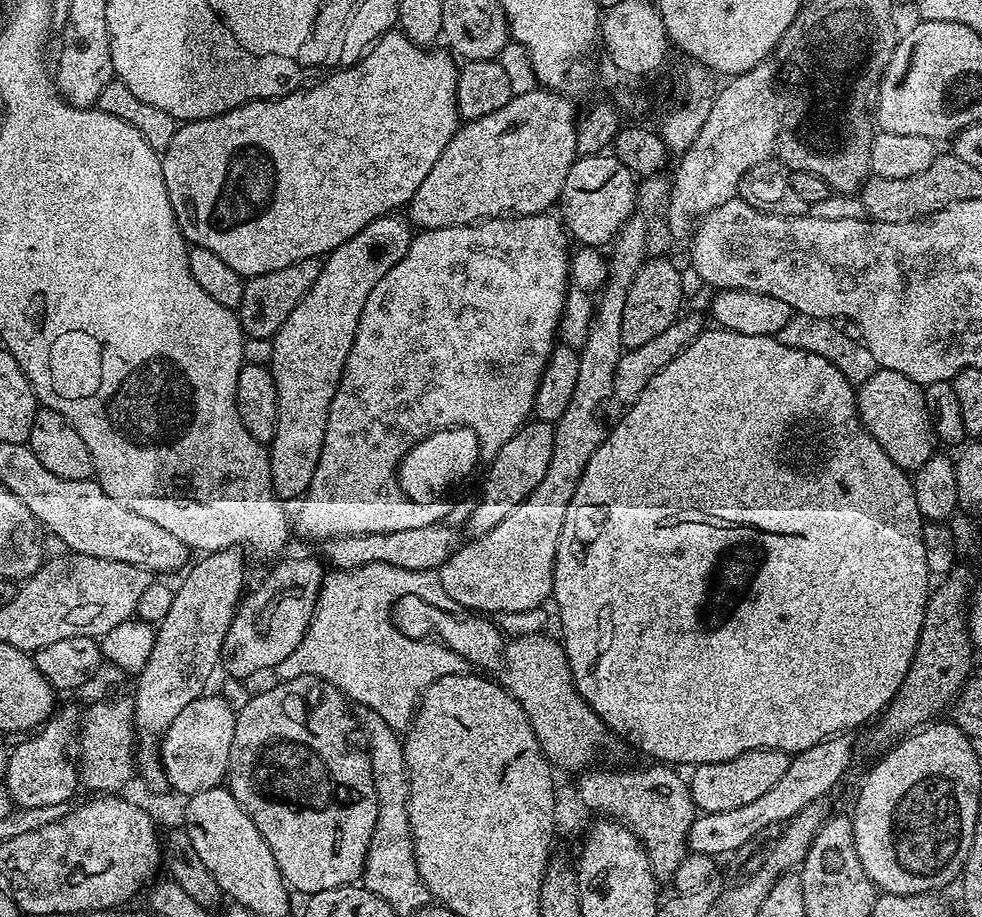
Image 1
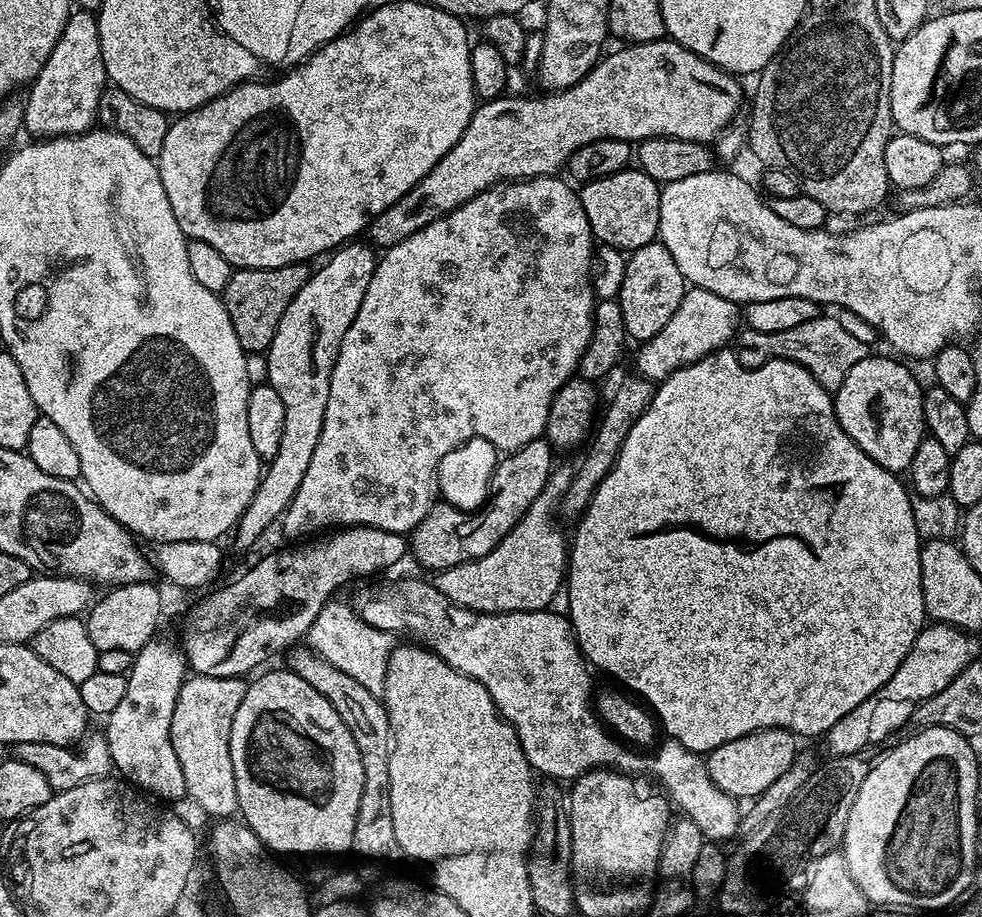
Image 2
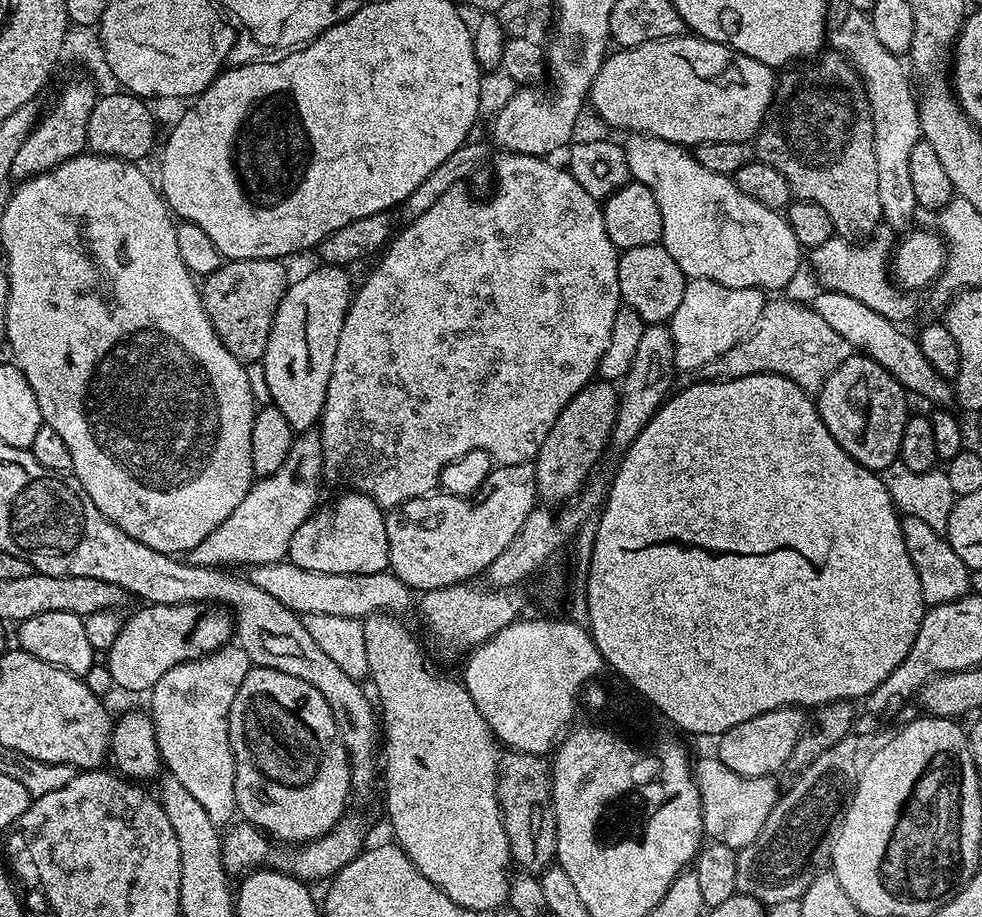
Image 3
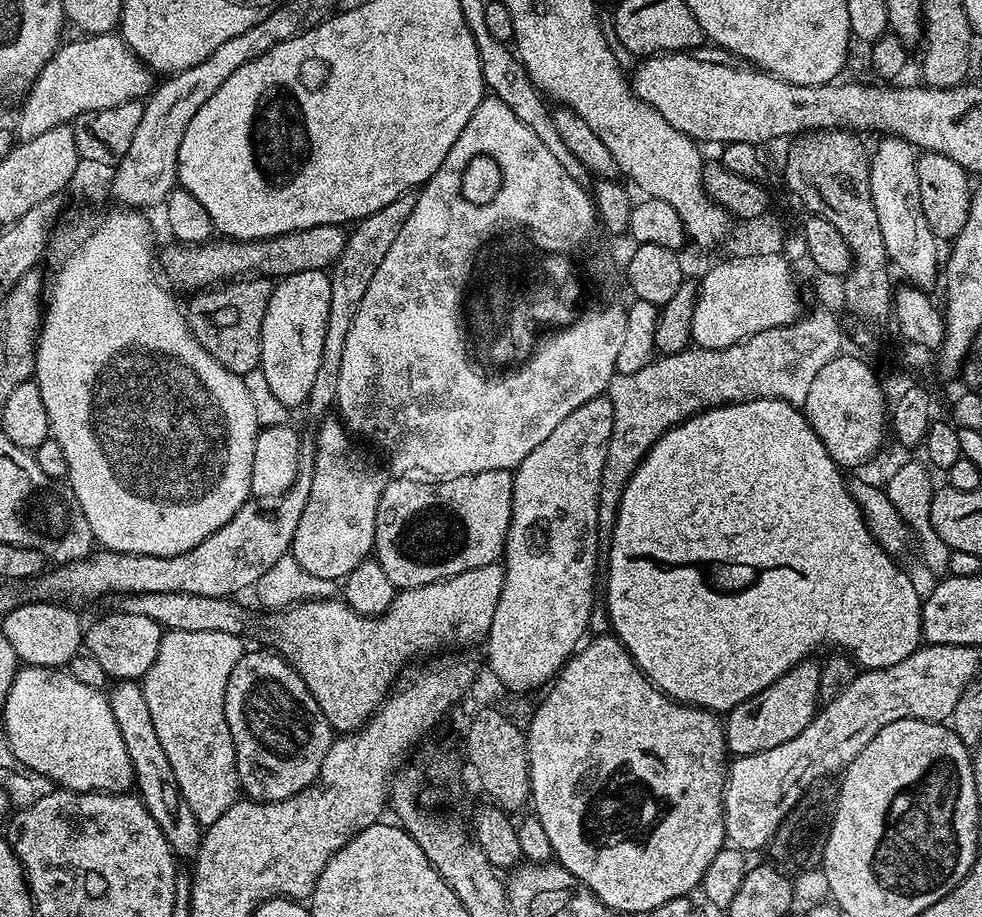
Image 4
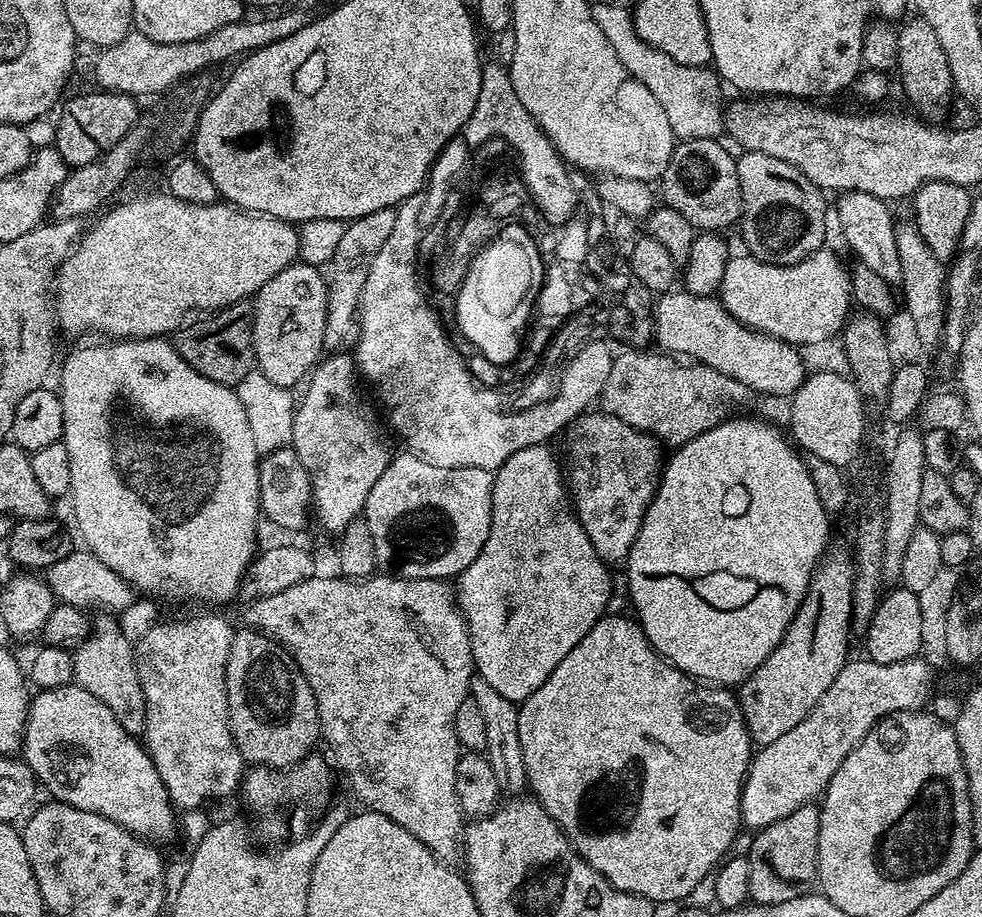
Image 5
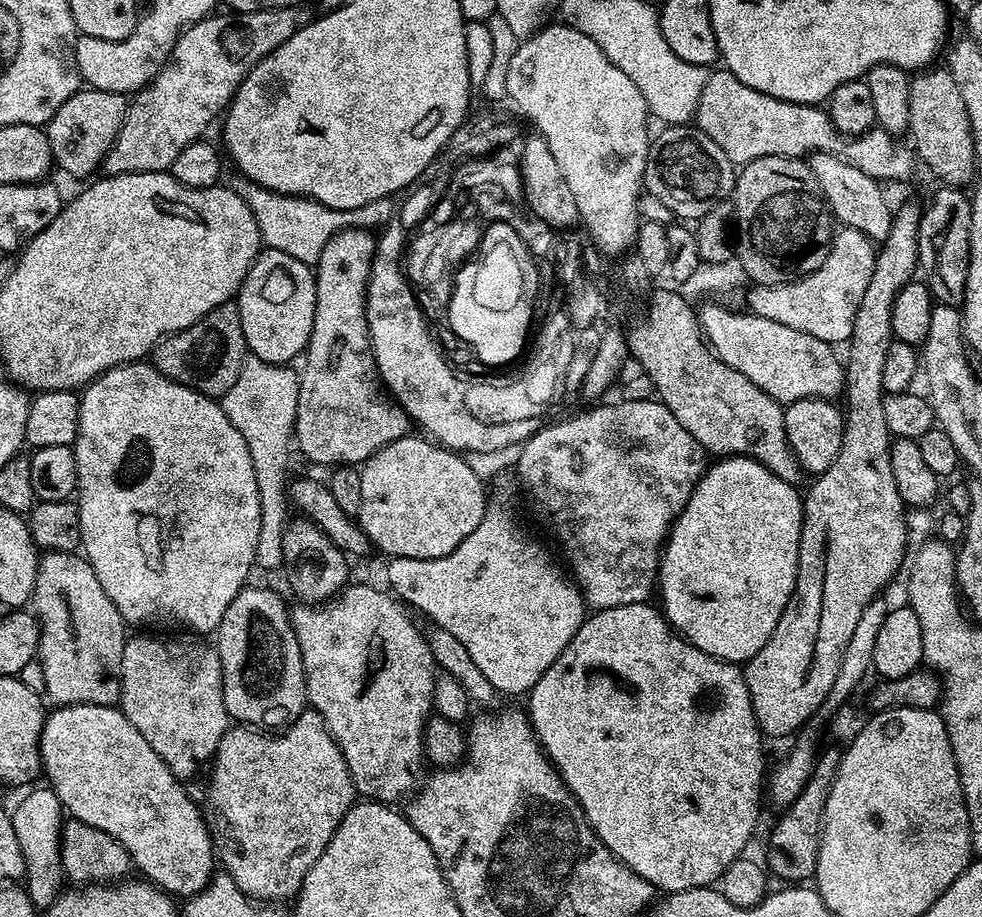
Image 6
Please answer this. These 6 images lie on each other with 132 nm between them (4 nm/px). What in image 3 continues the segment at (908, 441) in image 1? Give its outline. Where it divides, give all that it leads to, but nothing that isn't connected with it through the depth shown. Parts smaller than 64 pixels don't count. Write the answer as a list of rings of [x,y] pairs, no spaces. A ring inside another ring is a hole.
[[[853,354],[826,378],[818,393],[818,407],[826,430],[834,434],[838,446],[874,473],[898,460],[902,430],[910,415],[909,393],[878,362],[863,354]]]

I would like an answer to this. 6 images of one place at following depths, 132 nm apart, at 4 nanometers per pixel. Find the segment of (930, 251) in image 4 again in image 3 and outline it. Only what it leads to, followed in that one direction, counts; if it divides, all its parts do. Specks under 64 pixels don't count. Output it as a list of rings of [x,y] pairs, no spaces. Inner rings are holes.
[[[840,2],[837,8],[835,5],[831,9],[826,25],[826,40],[831,51],[838,52],[845,57],[864,81],[864,89],[870,102],[870,114],[874,122],[874,163],[878,166],[878,198],[882,202],[883,223],[893,230],[904,227],[907,229],[909,227],[909,225],[907,226],[908,216],[918,212],[918,205],[914,198],[914,186],[910,179],[910,150],[914,150],[914,146],[922,139],[920,106],[913,81],[910,79],[909,69],[901,57],[890,54],[890,50],[886,50],[886,46],[882,46],[882,41],[874,35],[871,15],[862,10],[854,10],[854,6],[850,6],[847,2]]]

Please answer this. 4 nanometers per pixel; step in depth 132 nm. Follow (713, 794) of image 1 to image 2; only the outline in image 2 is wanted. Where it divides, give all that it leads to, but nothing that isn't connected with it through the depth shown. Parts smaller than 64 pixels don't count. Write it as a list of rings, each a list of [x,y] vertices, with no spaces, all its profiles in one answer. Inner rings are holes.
[[[763,728],[757,732],[751,732],[742,738],[734,738],[734,742],[726,742],[707,753],[708,773],[714,786],[718,786],[718,790],[722,790],[730,797],[758,797],[776,779],[782,778],[786,770],[790,770],[790,766],[798,755],[796,743],[798,743],[796,733],[787,732],[785,728]]]

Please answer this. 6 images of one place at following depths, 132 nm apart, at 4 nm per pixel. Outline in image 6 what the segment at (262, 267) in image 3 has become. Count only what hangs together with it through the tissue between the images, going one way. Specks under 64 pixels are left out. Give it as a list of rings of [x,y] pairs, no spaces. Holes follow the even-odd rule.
[[[229,302],[210,310],[210,314],[206,314],[194,326],[175,332],[173,336],[160,341],[151,353],[150,362],[163,376],[170,378],[174,383],[201,392],[203,396],[219,398],[226,394],[226,390],[230,390],[230,386],[234,386],[234,382],[238,382],[238,374],[242,370],[244,358],[247,355],[249,355],[248,343],[242,334],[240,311],[235,303]]]

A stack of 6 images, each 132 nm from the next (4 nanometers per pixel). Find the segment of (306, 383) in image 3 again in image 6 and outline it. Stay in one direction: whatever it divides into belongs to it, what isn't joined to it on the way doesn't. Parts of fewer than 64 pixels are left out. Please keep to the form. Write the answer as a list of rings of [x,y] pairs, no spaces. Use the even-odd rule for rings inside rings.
[[[265,247],[256,255],[256,260],[250,266],[240,291],[234,297],[234,303],[240,311],[242,334],[248,343],[249,353],[262,358],[262,362],[288,366],[293,363],[292,359],[296,355],[299,357],[307,349],[310,334],[314,330],[316,277],[313,269],[307,264],[298,262],[298,258],[290,258],[290,254],[282,254],[282,250]]]

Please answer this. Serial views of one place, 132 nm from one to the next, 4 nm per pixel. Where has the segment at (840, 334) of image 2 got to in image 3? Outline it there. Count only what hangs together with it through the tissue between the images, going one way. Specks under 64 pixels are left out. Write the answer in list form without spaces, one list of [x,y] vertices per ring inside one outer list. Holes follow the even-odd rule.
[[[776,300],[773,304],[772,301],[765,303],[758,322],[754,322],[752,329],[742,337],[739,344],[726,350],[726,354],[722,354],[717,360],[704,365],[702,372],[708,378],[727,378],[729,380],[750,374],[773,372],[782,378],[790,378],[790,382],[802,386],[804,392],[816,394],[826,382],[826,378],[830,378],[830,374],[834,374],[834,370],[838,370],[838,366],[846,362],[853,352],[846,338],[842,338],[838,330],[831,328],[807,303],[795,304],[792,300]]]

